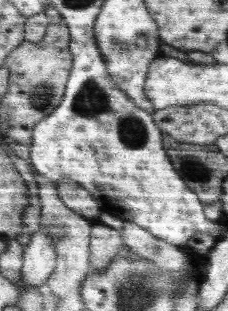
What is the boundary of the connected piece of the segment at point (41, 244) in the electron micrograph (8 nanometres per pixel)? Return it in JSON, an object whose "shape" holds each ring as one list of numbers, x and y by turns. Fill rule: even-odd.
{"shape":[[40,226,31,238,30,246,25,248,21,287,39,287,54,271,57,263,55,250,51,244,50,234]]}

